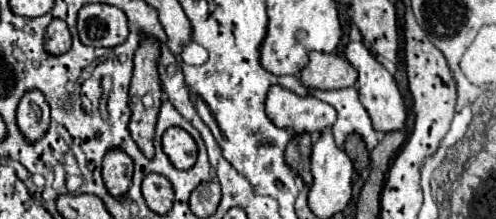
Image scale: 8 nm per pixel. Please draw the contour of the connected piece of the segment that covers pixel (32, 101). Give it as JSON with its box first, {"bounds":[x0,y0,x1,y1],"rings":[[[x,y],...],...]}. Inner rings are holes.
{"bounds":[17,89,49,141],"rings":[[[39,89],[27,91],[17,105],[17,123],[27,141],[37,141],[49,129],[49,105]]]}

